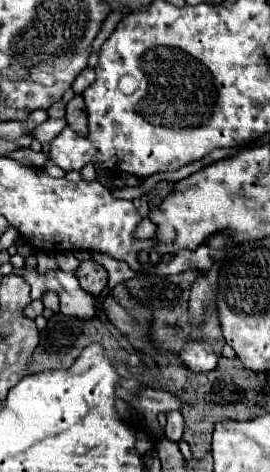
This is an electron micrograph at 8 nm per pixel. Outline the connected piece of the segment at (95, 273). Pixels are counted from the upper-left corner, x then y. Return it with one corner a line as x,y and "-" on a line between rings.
82,260
74,274
76,274
80,286
82,286
86,292
90,292
92,296
98,296
98,294
104,290
106,282
108,282
108,274
106,274
104,266
100,266
100,264
94,262
94,260

